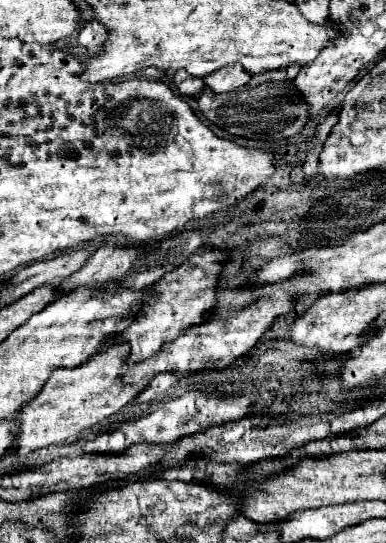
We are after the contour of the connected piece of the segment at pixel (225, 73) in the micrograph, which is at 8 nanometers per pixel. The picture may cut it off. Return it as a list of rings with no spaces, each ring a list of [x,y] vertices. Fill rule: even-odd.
[[[231,64],[231,66],[223,66],[223,68],[207,74],[203,80],[205,80],[207,88],[211,88],[215,94],[225,94],[225,92],[245,86],[249,82],[249,78],[251,78],[251,74],[247,74],[243,70],[243,66]]]

